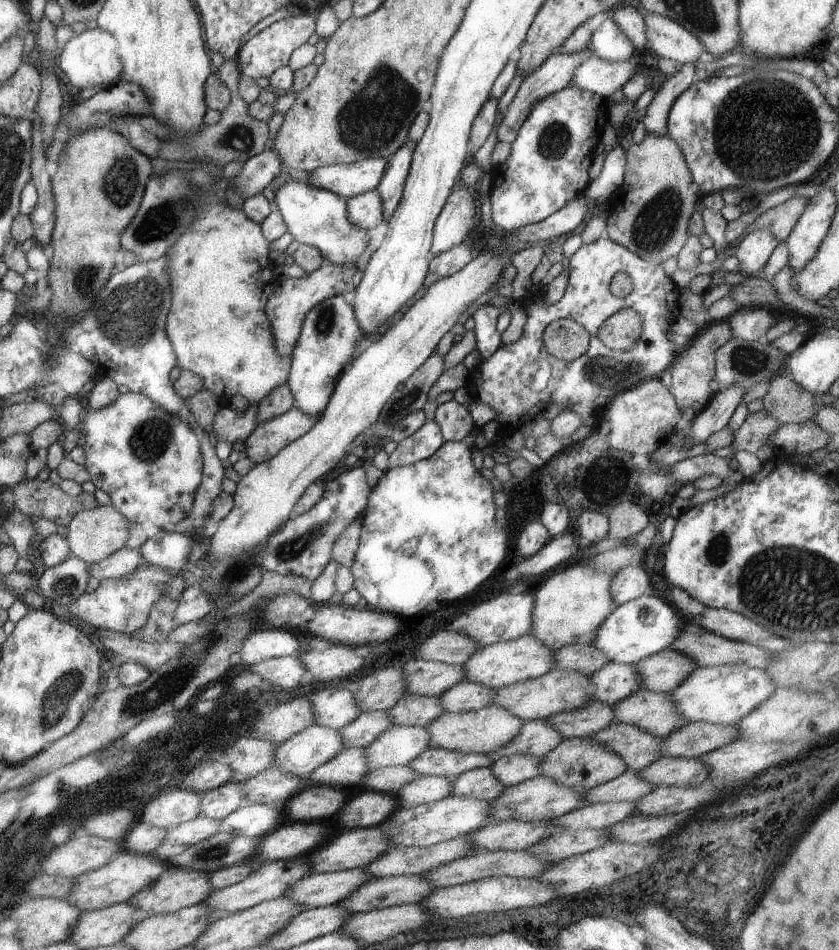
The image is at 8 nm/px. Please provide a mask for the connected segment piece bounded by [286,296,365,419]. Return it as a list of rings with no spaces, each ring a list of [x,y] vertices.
[[[335,296],[307,312],[302,332],[291,356],[291,370],[287,376],[288,388],[296,408],[312,418],[319,419],[327,408],[338,380],[356,354],[358,344],[365,338],[358,324],[355,308],[342,296]]]

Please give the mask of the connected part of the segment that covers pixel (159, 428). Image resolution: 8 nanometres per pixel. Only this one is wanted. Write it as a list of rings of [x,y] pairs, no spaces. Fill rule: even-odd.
[[[129,392],[121,394],[102,410],[92,411],[88,407],[79,429],[81,436],[84,436],[84,466],[90,473],[92,484],[107,492],[112,498],[112,505],[130,522],[138,522],[155,530],[165,524],[178,524],[191,514],[197,489],[203,482],[204,452],[201,452],[197,432],[186,419],[162,408],[149,396]]]

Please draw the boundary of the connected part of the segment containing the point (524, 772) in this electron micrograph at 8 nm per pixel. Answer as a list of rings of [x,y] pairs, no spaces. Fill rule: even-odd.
[[[510,755],[494,761],[489,767],[492,769],[496,780],[508,788],[540,775],[540,765],[541,757]]]

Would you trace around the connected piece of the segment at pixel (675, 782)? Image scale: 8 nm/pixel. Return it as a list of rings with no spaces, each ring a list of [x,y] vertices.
[[[660,757],[636,772],[639,779],[655,787],[695,787],[709,778],[708,767],[699,758]]]

